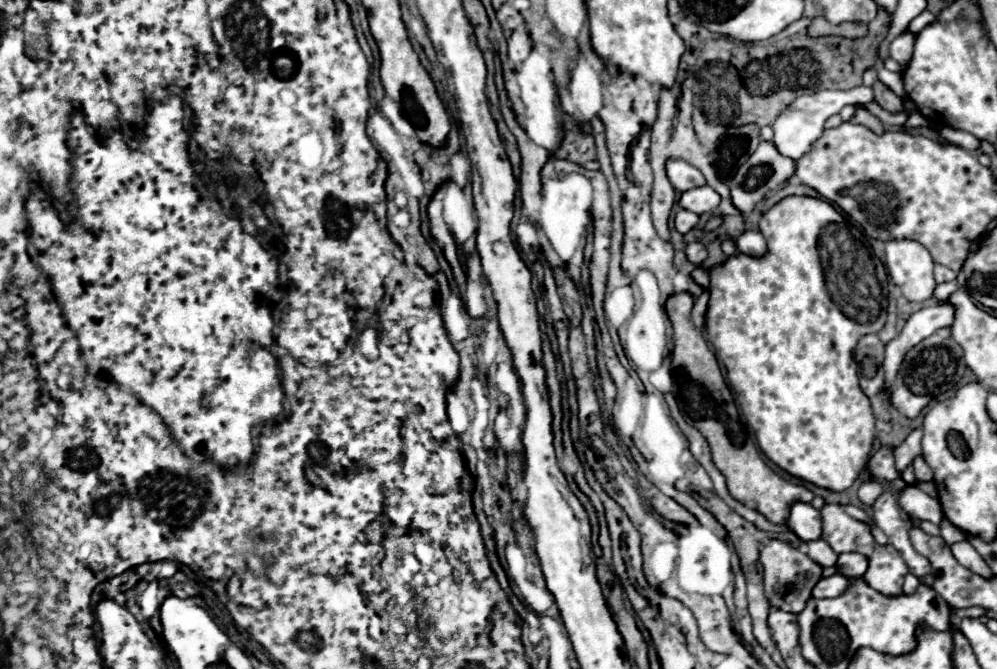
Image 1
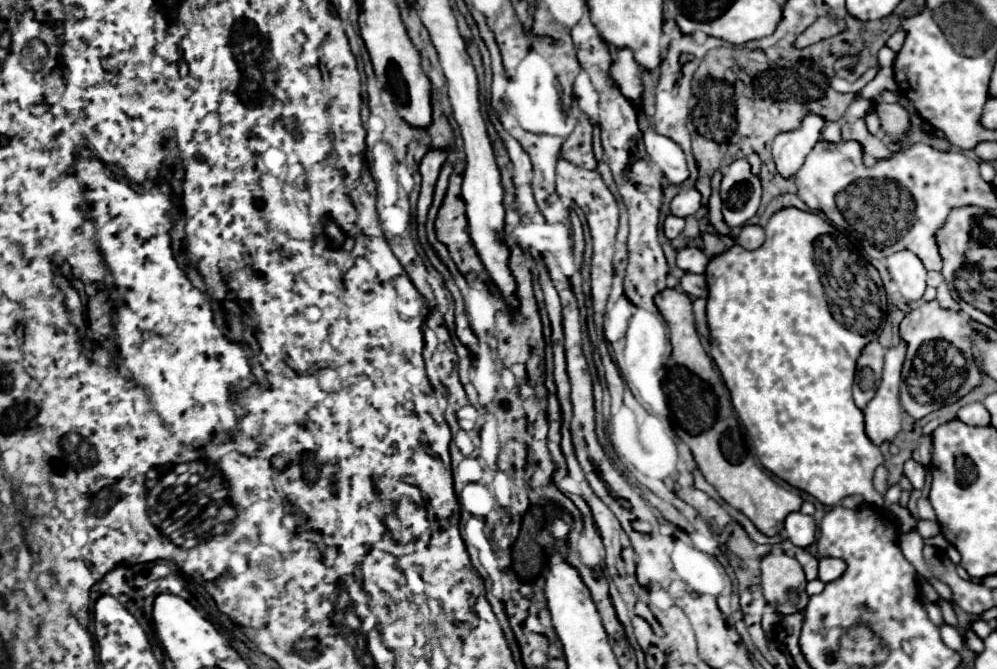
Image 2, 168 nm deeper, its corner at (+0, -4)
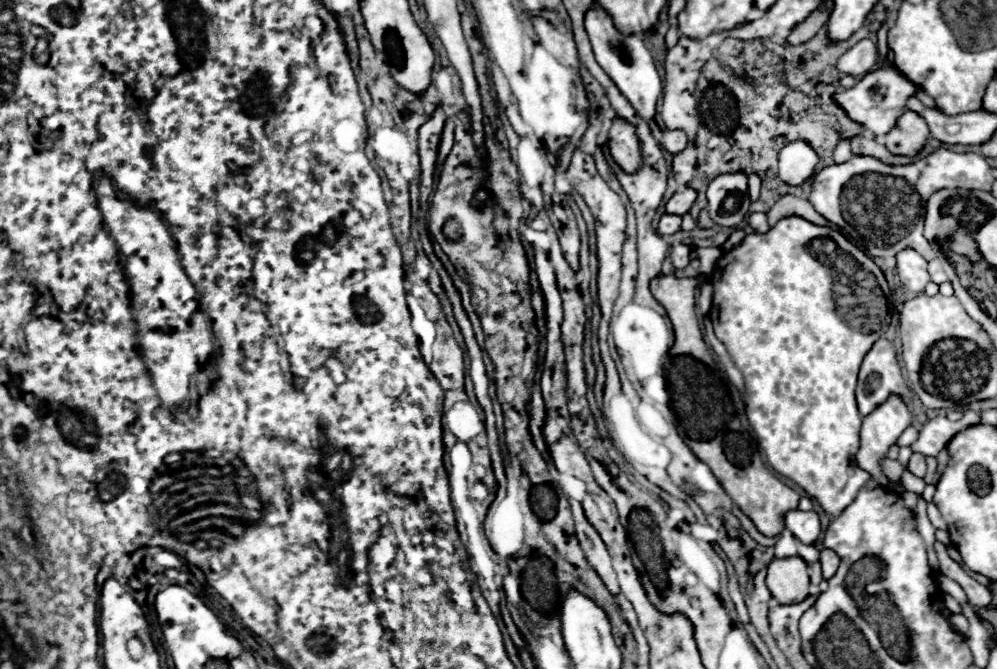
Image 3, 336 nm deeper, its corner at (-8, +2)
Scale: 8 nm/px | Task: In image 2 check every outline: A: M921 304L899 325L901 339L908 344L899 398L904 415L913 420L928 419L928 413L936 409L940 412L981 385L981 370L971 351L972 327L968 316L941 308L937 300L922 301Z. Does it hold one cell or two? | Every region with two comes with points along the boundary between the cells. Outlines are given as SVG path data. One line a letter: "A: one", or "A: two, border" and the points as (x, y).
A: one

